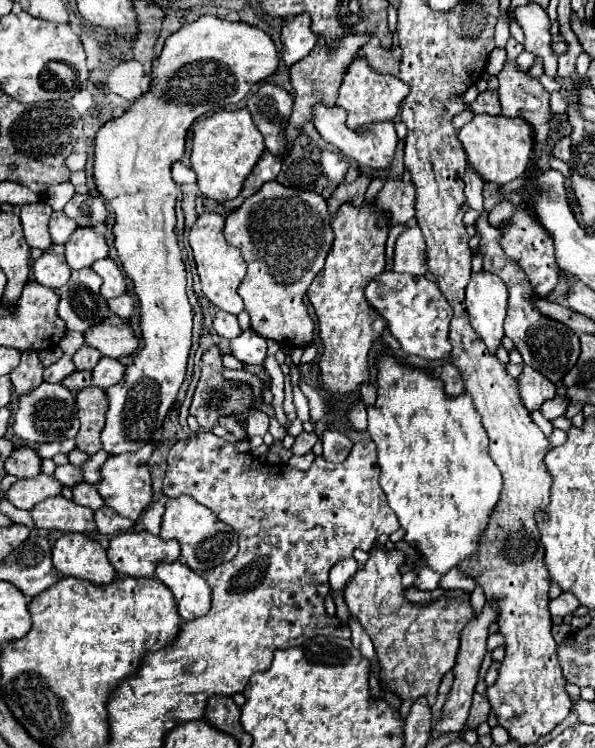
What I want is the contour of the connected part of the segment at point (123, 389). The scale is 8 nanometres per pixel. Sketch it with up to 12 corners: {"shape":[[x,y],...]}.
{"shape":[[201,16],[95,138],[95,184],[141,304],[107,388],[109,454],[153,440],[193,312],[171,164],[189,126],[277,72],[269,34]]}

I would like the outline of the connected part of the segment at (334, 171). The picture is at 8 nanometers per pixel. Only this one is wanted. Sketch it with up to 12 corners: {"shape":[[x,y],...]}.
{"shape":[[335,152],[321,154],[321,166],[335,184],[343,182],[349,162]]}

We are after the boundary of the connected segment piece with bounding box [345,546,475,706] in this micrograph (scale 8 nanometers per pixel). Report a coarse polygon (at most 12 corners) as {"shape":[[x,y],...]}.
{"shape":[[371,548],[345,602],[381,682],[433,706],[475,612],[469,592],[409,604],[405,554]]}

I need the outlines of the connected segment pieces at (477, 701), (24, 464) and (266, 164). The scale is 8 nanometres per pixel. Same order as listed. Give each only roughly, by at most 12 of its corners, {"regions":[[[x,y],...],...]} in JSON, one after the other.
{"regions":[[[473,696],[467,726],[477,728],[487,720],[489,700]],[[17,448],[5,462],[7,474],[33,478],[41,458],[31,448]],[[271,152],[261,156],[245,188],[225,208],[239,208],[245,198],[259,192],[265,182],[275,180],[281,160]]]}

